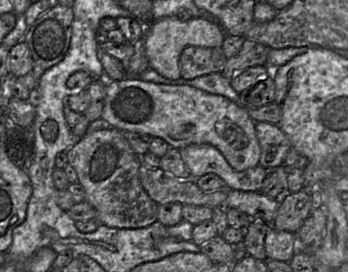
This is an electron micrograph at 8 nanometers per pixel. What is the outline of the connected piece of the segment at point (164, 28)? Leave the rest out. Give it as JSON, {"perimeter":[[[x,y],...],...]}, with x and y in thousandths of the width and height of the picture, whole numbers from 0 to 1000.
{"perimeter":[[[506,59],[468,63],[420,88],[408,140],[408,180],[434,254],[474,287],[514,290],[520,287],[514,213],[532,173],[635,173],[647,132],[647,118],[638,114],[626,88],[583,66],[552,63],[537,77],[520,77]]]}

